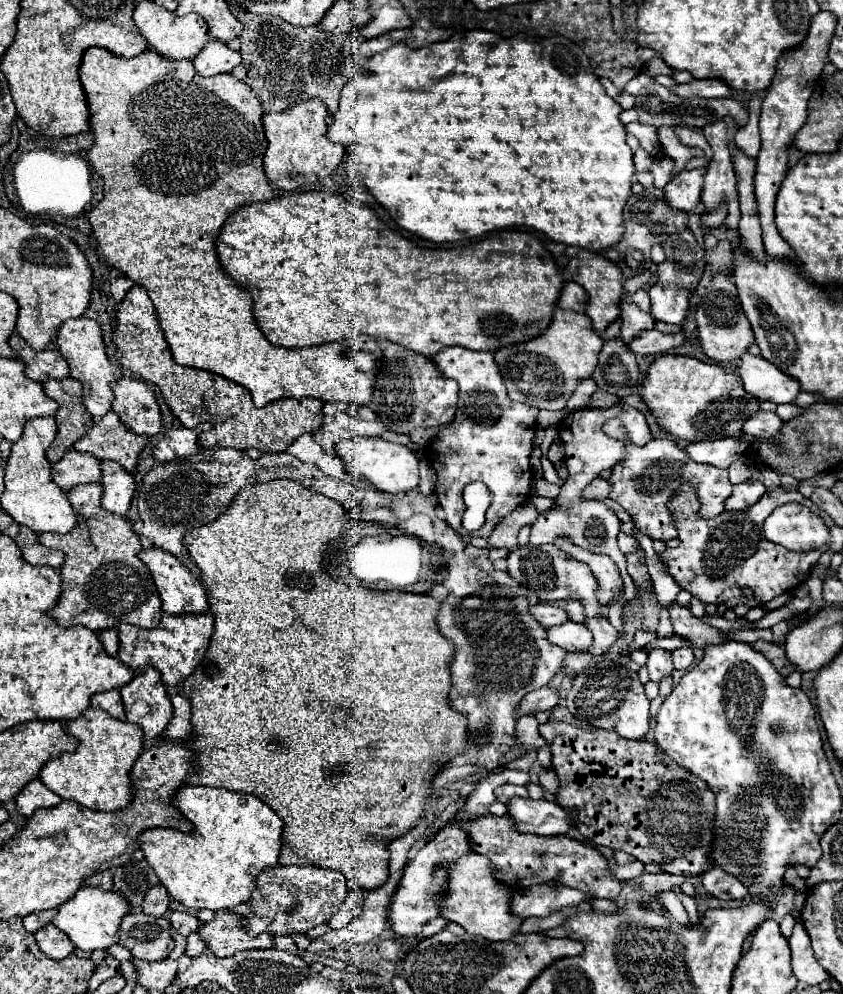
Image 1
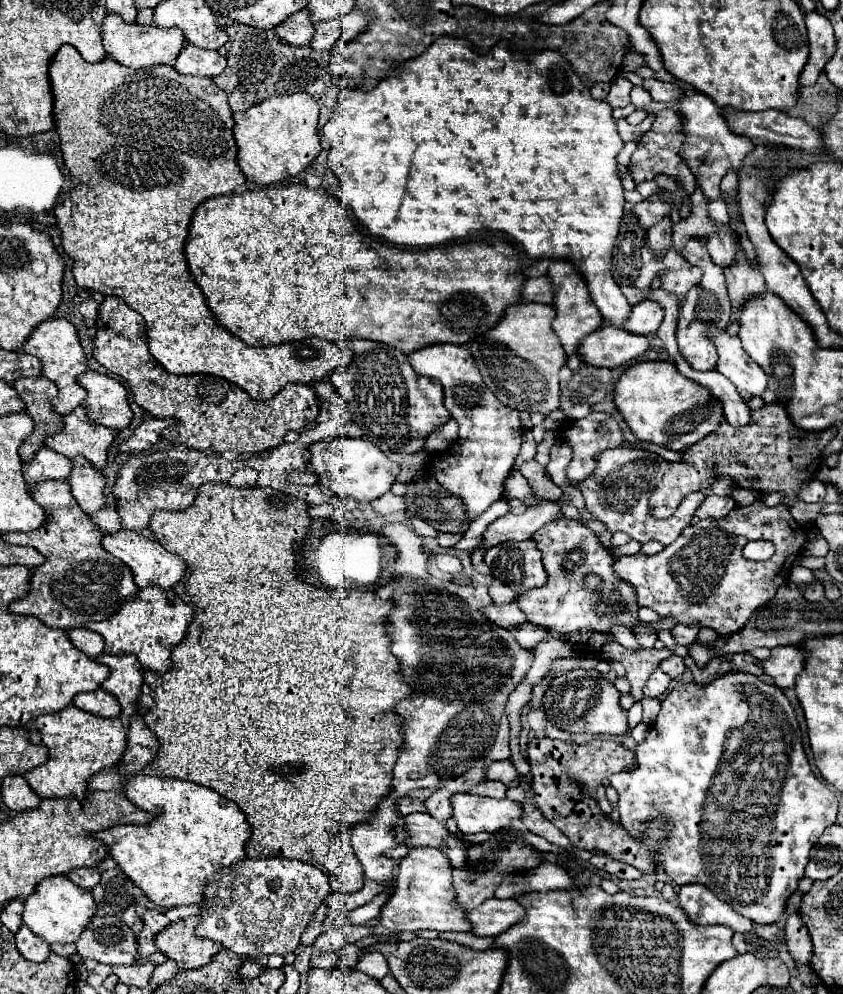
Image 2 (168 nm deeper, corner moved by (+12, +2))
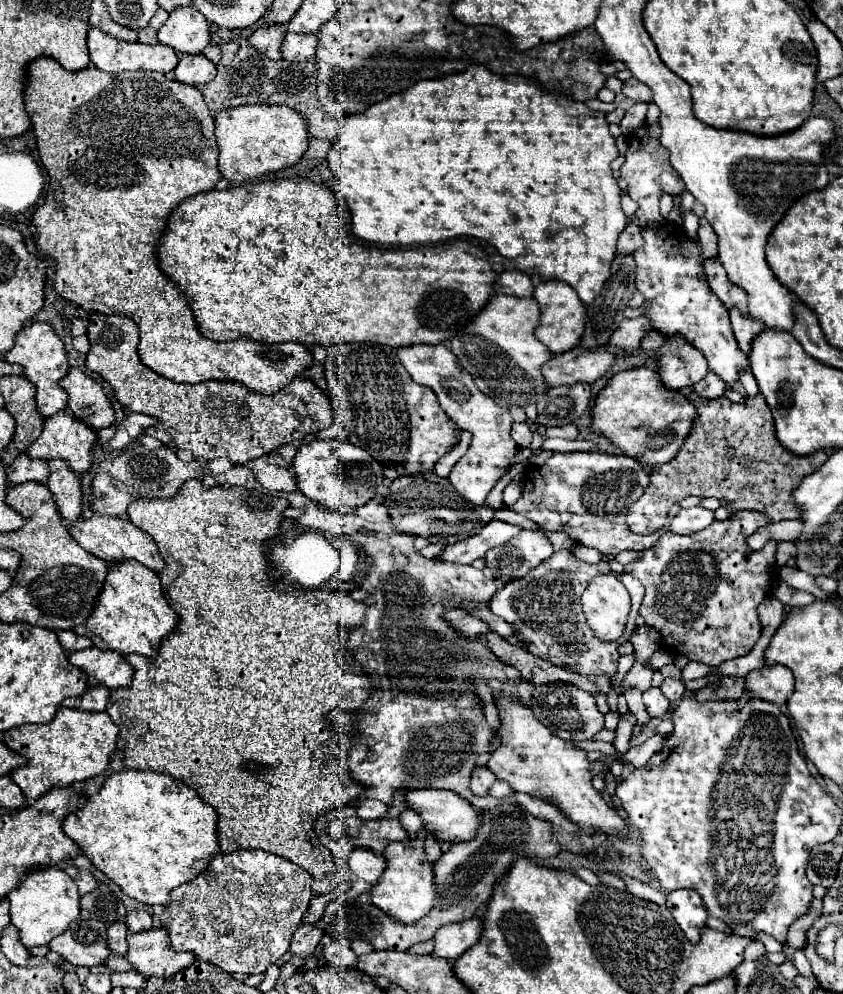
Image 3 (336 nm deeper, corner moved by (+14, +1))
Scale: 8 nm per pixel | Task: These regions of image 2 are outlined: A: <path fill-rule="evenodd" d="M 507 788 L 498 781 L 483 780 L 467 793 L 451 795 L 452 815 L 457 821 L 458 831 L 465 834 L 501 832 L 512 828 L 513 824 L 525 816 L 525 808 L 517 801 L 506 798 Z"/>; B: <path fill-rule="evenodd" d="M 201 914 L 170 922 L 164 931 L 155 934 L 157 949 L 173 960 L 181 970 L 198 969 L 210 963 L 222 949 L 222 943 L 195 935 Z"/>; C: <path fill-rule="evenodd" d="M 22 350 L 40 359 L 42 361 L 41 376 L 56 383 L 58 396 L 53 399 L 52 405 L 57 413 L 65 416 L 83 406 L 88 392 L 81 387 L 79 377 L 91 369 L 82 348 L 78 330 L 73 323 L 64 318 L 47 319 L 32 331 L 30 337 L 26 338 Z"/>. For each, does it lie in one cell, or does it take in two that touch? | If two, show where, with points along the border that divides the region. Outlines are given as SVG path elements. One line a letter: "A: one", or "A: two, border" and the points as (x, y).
A: two, border (468, 792), (484, 794), (493, 798), (505, 798)
B: one
C: one

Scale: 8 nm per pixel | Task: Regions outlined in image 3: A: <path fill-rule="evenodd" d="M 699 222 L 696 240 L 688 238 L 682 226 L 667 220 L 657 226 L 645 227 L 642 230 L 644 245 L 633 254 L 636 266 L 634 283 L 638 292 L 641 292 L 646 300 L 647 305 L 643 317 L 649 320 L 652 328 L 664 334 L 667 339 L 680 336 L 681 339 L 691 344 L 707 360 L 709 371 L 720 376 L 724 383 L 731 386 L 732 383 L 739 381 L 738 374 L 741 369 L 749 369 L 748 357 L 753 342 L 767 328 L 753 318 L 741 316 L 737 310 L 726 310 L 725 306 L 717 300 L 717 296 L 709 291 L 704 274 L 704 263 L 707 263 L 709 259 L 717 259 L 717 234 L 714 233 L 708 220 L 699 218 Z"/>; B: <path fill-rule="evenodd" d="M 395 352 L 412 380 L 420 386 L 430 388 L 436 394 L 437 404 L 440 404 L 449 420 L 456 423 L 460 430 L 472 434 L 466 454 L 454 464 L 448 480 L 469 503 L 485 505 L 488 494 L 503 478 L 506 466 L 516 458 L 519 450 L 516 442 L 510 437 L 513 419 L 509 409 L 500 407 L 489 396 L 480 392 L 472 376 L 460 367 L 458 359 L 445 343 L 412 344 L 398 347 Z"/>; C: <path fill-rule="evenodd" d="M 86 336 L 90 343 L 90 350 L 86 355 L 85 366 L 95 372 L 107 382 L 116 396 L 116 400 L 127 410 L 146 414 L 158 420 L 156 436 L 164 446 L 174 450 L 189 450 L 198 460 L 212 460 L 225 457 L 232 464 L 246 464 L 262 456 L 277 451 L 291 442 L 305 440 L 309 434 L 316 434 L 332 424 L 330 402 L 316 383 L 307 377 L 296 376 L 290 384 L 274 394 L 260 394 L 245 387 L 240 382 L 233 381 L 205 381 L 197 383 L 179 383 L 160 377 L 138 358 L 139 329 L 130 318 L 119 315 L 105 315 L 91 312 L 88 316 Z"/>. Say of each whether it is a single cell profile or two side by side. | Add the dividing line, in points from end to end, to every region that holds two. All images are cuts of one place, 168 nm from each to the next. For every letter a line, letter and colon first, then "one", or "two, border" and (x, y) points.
A: two, border (729, 311), (728, 317), (737, 347), (747, 357)
B: one
C: one

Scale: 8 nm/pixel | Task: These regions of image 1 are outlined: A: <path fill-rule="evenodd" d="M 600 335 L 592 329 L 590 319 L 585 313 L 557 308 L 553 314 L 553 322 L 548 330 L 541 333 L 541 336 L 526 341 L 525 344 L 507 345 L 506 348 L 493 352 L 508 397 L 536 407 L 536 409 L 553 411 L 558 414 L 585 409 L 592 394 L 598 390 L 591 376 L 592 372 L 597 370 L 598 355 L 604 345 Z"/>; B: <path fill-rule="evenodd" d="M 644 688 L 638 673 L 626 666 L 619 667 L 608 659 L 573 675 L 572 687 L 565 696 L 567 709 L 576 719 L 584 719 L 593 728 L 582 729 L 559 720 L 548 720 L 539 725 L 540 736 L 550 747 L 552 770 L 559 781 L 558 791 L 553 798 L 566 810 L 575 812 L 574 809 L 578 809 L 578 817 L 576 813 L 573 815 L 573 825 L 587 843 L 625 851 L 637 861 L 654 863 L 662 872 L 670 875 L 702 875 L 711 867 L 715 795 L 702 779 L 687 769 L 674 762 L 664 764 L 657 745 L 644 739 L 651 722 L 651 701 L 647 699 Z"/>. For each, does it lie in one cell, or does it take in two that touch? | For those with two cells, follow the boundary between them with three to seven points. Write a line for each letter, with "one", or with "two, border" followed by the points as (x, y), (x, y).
A: two, border (590, 377), (584, 378), (576, 386), (565, 403), (564, 412)
B: two, border (593, 728), (611, 729), (627, 739), (643, 739)

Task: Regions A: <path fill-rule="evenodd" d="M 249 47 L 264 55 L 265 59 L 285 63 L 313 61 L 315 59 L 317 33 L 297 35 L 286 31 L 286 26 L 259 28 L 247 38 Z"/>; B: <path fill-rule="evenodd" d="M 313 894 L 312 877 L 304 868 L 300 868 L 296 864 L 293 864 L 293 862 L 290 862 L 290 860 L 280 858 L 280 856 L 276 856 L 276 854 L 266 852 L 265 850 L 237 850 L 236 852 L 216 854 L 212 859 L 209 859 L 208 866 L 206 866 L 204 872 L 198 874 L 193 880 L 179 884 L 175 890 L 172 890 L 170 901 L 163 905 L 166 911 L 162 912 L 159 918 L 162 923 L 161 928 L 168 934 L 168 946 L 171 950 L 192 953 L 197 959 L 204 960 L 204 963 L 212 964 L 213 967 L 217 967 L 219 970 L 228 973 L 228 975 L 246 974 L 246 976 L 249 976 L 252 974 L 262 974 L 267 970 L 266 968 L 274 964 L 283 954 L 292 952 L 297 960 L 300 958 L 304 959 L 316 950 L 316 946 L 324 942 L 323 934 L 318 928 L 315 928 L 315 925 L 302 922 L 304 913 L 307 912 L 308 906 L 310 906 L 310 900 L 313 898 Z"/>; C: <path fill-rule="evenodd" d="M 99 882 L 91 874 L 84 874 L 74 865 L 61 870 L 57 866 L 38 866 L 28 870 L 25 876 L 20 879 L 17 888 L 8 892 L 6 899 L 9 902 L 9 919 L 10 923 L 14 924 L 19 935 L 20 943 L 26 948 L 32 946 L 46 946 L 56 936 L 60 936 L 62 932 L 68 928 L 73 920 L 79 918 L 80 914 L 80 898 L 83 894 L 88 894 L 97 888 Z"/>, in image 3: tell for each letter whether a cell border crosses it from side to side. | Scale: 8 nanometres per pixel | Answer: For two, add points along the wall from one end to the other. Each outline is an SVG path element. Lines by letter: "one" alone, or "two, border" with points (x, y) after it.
A: two, border (285, 30), (279, 45), (281, 59)
B: two, border (302, 923), (293, 932), (287, 951)
C: two, border (65, 870), (65, 873), (75, 884), (76, 890), (81, 894)

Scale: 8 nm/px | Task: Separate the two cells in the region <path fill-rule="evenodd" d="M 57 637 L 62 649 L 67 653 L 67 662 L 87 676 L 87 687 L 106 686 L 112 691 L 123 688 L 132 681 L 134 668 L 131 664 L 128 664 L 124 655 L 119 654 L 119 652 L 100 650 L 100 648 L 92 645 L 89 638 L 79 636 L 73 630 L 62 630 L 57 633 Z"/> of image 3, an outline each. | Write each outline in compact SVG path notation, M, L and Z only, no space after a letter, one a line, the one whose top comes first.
M62 630L57 633L58 642L65 653L91 648L92 641L89 638L79 636L73 630Z
M91 648L67 652L67 662L87 676L87 687L106 686L116 690L130 684L134 668L114 650Z

